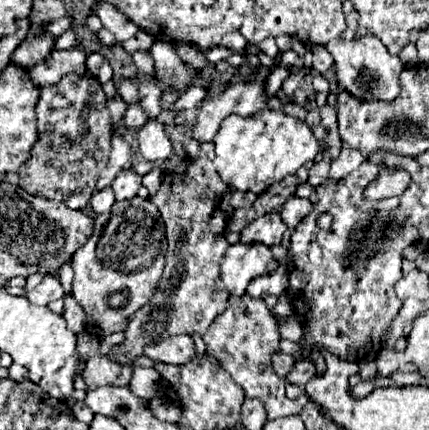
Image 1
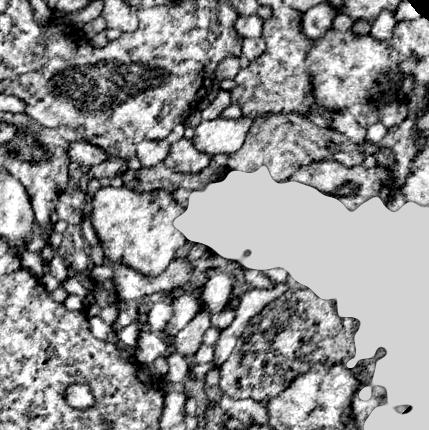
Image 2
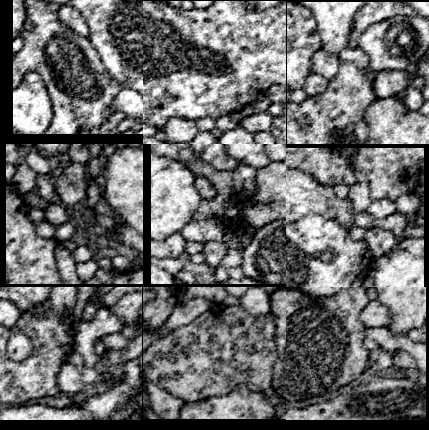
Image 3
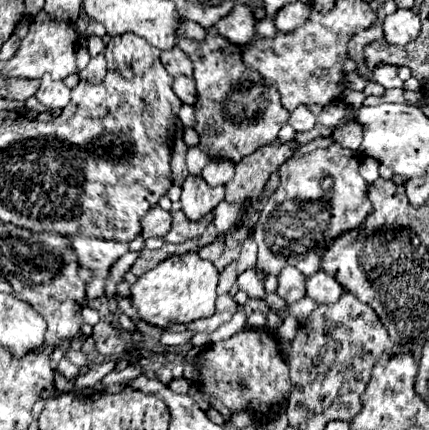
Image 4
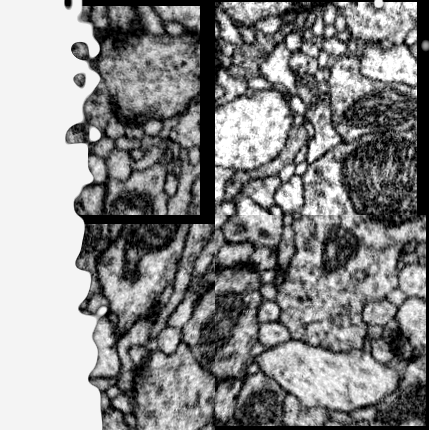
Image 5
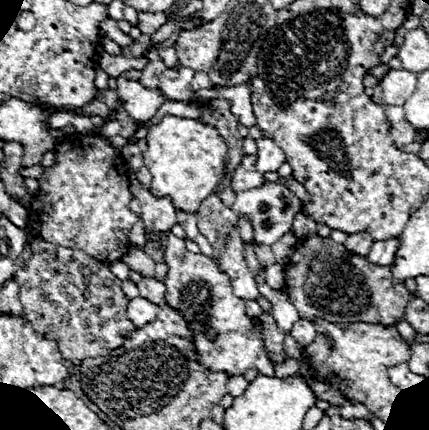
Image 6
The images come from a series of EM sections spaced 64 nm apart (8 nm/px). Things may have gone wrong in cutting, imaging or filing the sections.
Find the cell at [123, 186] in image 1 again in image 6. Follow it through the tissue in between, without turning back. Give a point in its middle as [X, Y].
[152, 288]

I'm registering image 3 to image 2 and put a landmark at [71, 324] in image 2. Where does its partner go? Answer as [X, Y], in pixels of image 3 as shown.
[36, 250]

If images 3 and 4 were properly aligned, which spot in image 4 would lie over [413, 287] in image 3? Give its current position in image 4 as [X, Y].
[419, 150]

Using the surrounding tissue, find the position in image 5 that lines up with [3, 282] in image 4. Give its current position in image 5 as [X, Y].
[402, 86]

